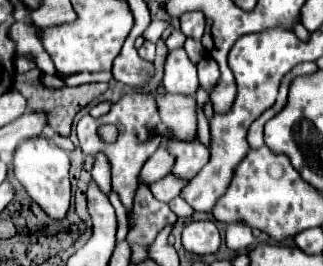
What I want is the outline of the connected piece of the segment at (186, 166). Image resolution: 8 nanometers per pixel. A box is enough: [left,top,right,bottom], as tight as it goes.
[166,139,210,179]

